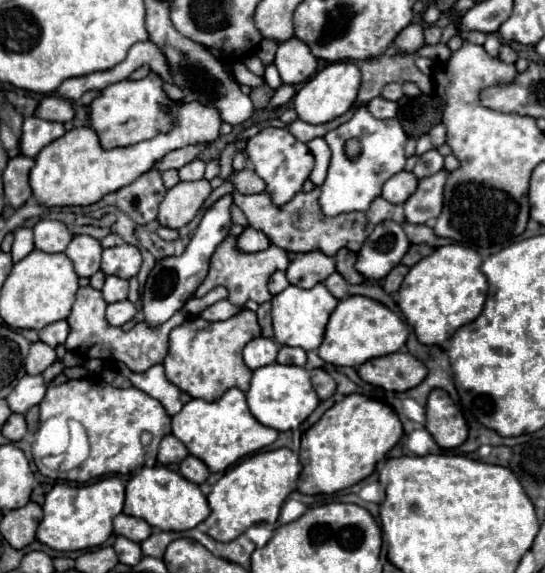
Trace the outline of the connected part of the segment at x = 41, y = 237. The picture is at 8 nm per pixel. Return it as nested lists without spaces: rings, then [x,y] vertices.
[[[40,220],[34,226],[34,246],[36,250],[56,254],[64,252],[70,244],[72,234],[66,230],[66,226],[58,220]]]

